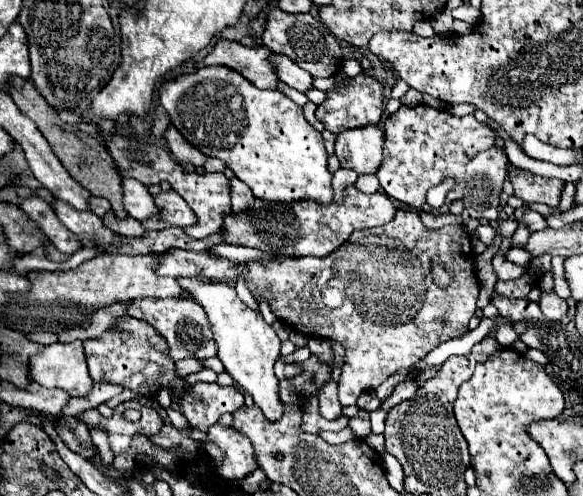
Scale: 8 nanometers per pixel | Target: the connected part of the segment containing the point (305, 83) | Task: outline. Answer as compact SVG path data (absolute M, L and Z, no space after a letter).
M271 53L271 67L275 67L275 75L279 75L279 81L287 83L289 87L305 93L311 87L313 77L307 75L307 71L299 69L295 61L287 59L285 55Z

